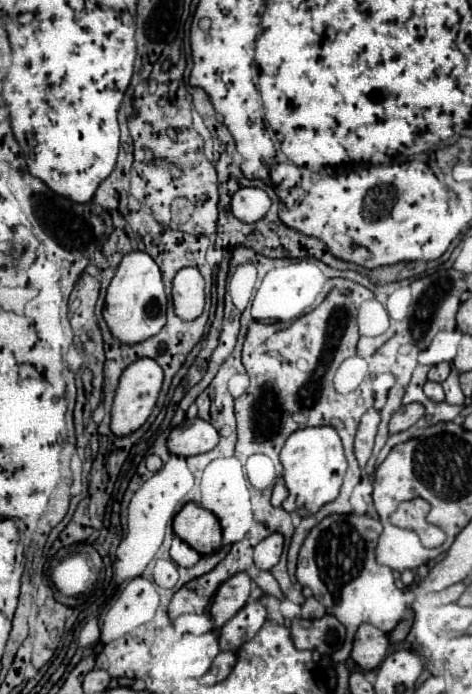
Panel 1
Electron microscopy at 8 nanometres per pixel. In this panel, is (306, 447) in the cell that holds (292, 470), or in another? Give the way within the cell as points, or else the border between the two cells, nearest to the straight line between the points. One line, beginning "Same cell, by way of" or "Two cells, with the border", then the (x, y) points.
Same cell, by way of (293, 470)

